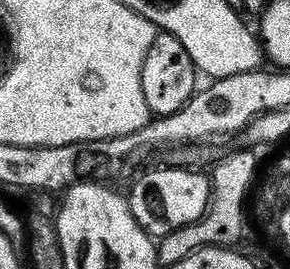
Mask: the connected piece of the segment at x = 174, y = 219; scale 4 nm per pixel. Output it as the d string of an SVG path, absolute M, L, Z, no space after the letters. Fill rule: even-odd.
M164 165L158 170L142 169L136 175L138 178L134 180L133 187L127 190L131 216L135 216L137 223L155 240L166 238L182 226L200 220L213 194L213 183L208 173L197 168Z

